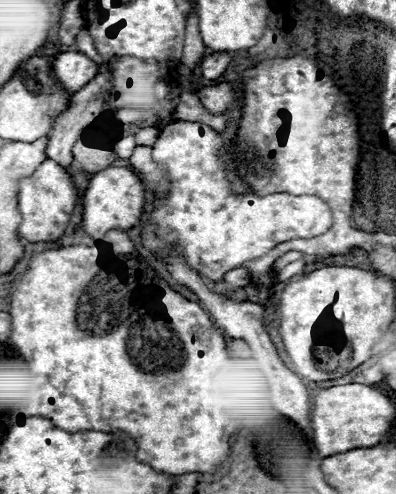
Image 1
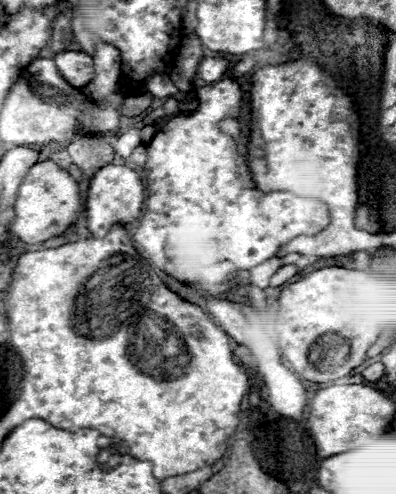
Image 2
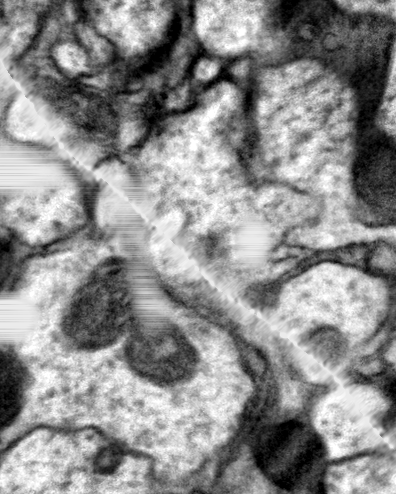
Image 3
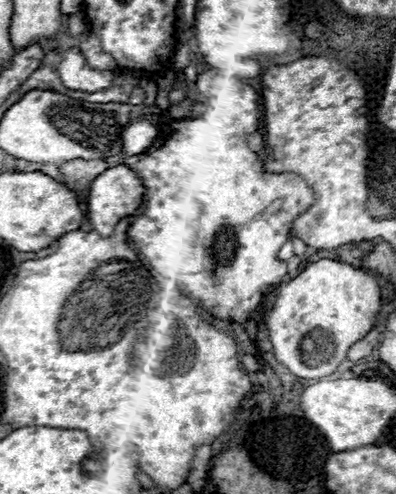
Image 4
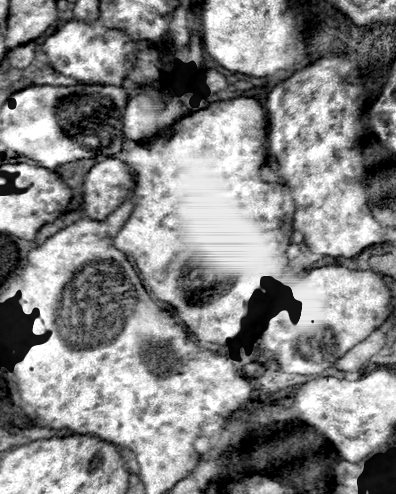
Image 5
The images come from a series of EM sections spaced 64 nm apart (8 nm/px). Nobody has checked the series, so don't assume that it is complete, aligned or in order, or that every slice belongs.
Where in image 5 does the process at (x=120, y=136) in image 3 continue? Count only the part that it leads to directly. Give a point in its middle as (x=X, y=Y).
(x=140, y=120)

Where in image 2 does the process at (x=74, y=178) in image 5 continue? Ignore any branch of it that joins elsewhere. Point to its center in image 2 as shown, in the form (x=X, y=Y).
(x=89, y=155)

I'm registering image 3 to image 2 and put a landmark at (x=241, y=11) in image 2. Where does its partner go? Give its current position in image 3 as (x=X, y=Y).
(x=237, y=9)

